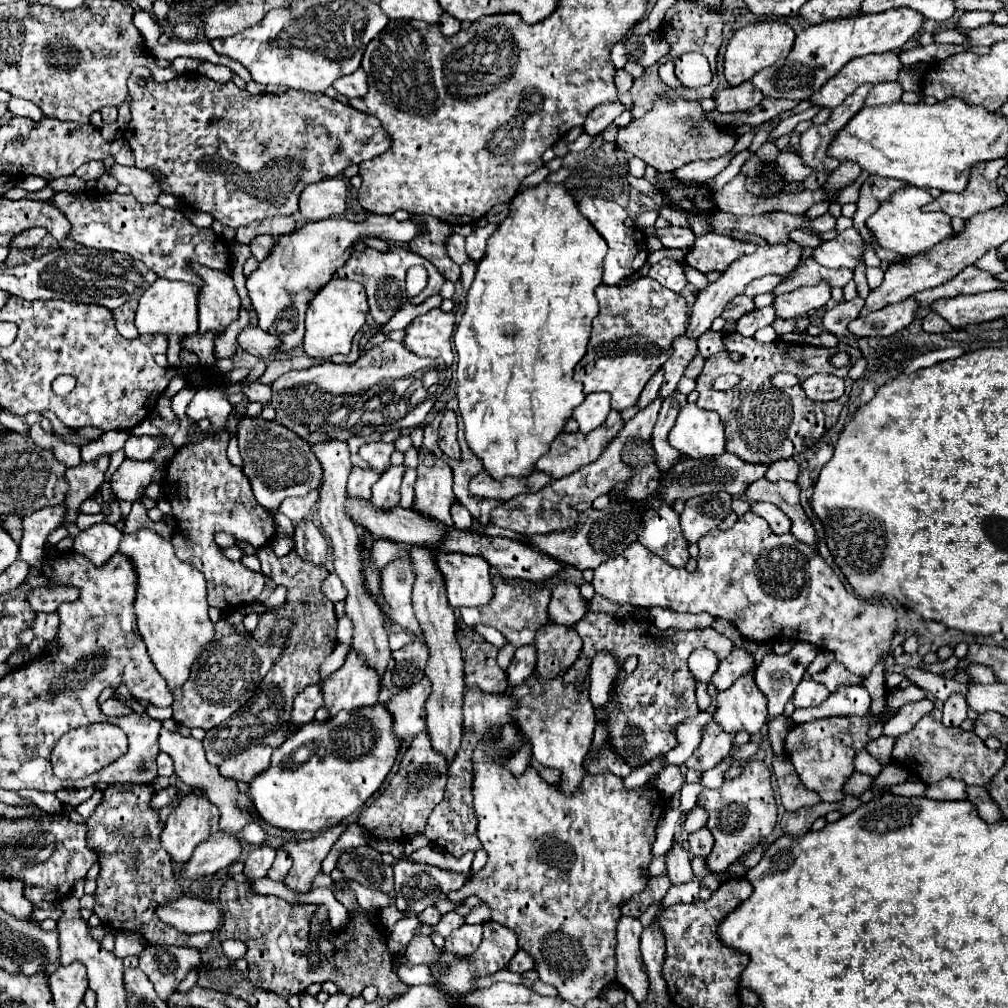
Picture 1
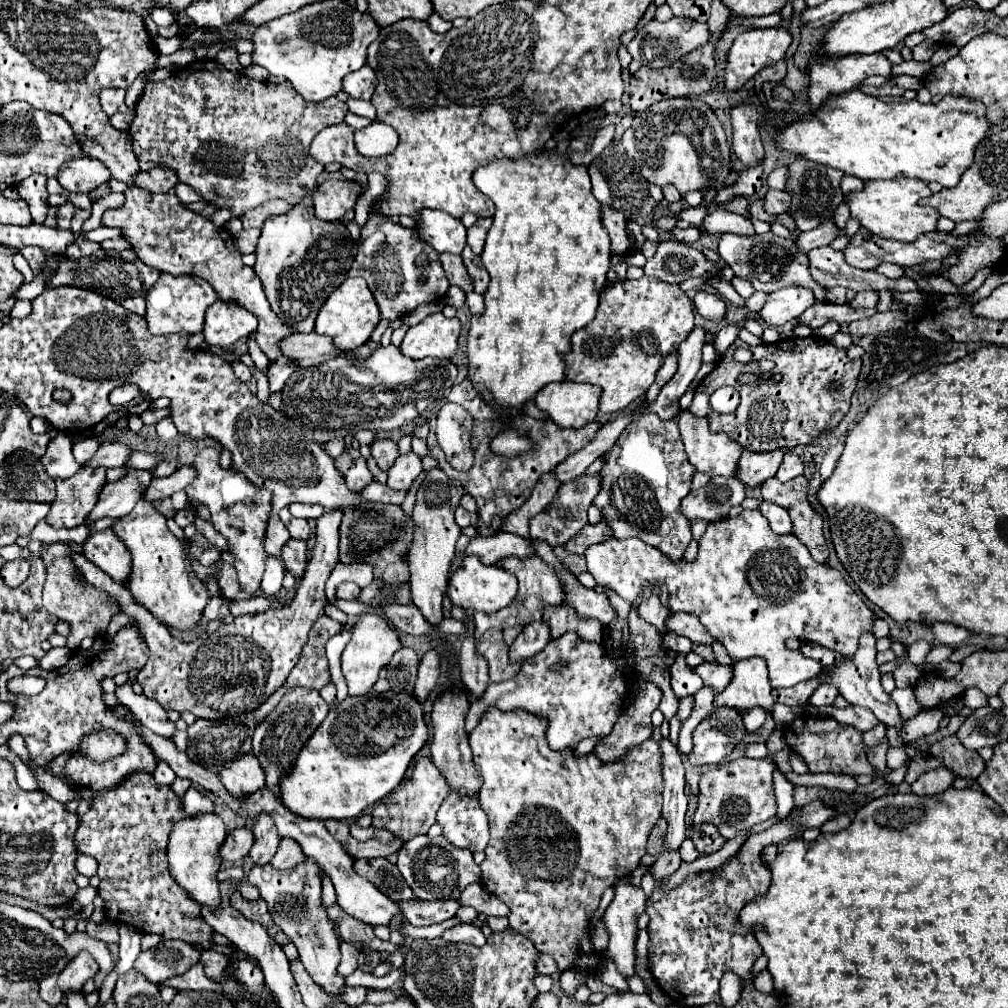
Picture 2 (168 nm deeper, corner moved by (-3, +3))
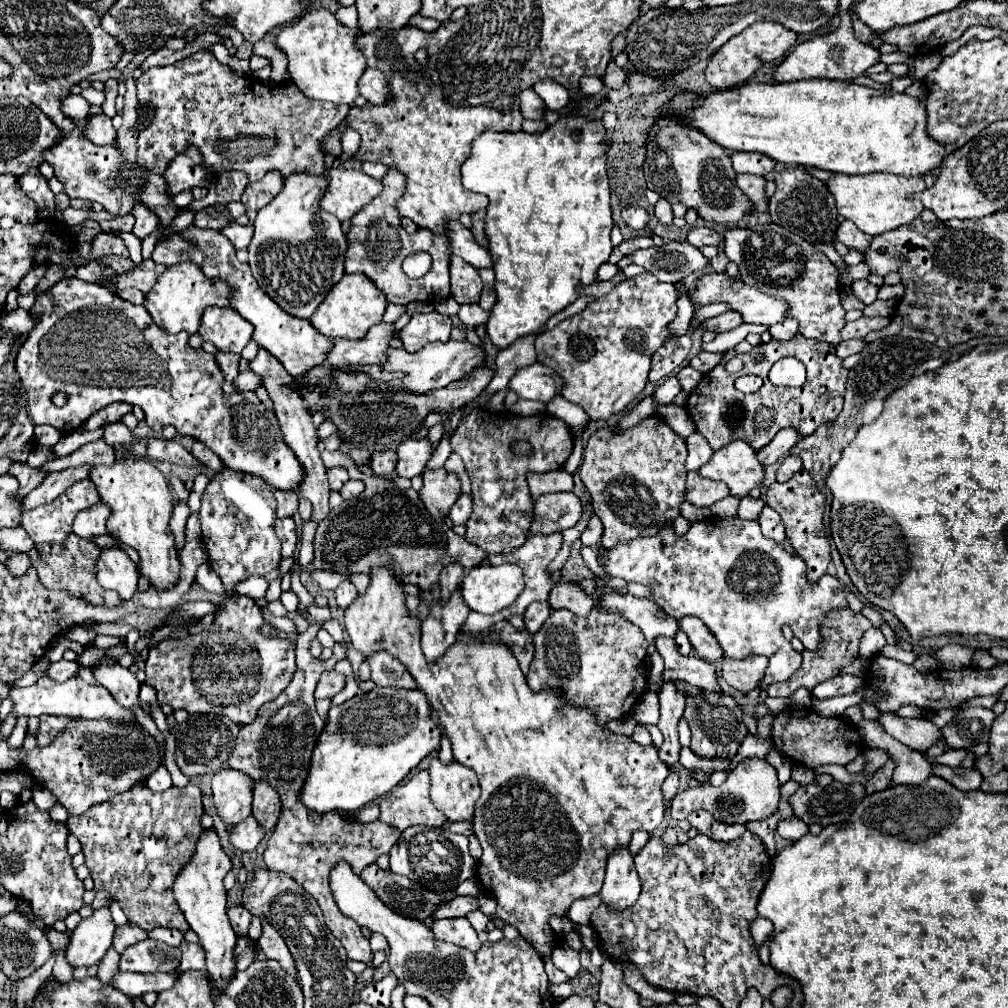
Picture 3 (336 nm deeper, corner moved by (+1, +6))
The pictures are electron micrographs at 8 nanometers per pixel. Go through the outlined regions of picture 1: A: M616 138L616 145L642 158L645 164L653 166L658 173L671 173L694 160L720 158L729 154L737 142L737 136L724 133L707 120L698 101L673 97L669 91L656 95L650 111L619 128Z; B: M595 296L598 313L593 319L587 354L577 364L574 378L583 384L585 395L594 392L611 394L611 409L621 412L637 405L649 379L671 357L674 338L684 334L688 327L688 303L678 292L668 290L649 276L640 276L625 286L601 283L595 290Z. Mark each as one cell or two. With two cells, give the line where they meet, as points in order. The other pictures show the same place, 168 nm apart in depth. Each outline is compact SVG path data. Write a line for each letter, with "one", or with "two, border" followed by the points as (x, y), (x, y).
A: one
B: one

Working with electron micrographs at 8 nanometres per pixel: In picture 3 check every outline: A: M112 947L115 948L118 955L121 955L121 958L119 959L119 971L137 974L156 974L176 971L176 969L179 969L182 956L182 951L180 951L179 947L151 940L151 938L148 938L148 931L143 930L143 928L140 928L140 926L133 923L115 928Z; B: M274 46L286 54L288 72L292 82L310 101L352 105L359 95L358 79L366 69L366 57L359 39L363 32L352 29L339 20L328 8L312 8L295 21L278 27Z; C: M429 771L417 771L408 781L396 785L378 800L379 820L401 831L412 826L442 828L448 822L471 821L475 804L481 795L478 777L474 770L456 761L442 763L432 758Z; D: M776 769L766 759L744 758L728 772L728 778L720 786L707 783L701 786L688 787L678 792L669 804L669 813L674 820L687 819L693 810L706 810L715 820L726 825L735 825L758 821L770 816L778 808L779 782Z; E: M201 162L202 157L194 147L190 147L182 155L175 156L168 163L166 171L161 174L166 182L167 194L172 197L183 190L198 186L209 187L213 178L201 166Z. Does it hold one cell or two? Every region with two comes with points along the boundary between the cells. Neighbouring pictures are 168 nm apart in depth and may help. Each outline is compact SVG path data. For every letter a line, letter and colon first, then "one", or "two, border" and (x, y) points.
A: two, border (148, 938), (136, 941), (121, 955)
B: one
C: two, border (429, 771), (429, 795), (433, 805), (448, 821)
D: one
E: one

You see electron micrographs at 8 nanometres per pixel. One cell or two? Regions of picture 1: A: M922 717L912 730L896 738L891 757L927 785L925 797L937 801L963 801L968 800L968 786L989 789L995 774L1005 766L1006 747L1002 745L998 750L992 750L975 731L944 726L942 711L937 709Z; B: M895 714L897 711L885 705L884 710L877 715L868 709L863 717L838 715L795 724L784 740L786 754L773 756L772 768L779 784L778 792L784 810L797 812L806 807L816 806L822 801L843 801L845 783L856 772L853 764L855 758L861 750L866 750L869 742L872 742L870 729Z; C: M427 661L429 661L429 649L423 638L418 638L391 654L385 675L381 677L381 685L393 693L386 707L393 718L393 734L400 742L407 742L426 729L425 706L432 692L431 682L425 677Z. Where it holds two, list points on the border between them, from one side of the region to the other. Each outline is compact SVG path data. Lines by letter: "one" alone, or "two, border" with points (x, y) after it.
A: two, border (927, 785), (945, 777), (954, 777), (962, 780), (967, 787)
B: two, border (786, 754), (800, 781), (814, 791), (822, 800)
C: two, border (424, 677), (408, 687), (393, 695)

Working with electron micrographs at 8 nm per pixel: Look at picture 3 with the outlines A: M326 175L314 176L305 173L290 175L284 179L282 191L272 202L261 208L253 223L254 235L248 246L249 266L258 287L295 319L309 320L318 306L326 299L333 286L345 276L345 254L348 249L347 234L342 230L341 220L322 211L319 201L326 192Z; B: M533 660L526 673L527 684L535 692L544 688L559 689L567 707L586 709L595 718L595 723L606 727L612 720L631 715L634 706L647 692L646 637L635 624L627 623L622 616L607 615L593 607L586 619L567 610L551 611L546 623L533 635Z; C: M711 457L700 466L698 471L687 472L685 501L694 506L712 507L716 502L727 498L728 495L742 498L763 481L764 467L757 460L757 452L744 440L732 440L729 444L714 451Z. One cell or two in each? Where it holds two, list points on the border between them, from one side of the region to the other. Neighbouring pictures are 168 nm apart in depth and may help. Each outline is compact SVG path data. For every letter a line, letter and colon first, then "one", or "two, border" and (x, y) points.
A: one
B: one
C: two, border (697, 471), (704, 477), (722, 481), (729, 489), (730, 494)

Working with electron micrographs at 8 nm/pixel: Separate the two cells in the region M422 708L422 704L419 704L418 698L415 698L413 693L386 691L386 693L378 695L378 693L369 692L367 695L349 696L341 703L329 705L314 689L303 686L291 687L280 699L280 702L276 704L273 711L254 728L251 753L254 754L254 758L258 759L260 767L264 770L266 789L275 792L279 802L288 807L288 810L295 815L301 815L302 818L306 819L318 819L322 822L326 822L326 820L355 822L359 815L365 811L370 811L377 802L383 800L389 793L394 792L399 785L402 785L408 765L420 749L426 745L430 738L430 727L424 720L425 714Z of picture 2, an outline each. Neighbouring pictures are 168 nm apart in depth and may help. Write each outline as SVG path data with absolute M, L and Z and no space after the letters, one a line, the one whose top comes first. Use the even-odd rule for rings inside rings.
M303 686L291 687L276 704L273 711L254 728L252 734L251 753L258 759L264 770L265 786L269 791L279 792L282 778L289 775L294 762L298 759L299 751L314 735L324 722L331 705L326 703L320 693Z
M386 691L386 693L380 693L379 695L378 693L369 692L367 695L349 696L341 703L331 705L324 722L321 723L314 735L311 735L302 751L299 751L298 759L295 760L289 775L282 778L280 790L276 793L277 799L283 803L283 806L288 807L288 810L295 815L301 815L302 818L318 819L322 822L326 822L326 820L355 822L359 815L365 811L370 811L377 802L383 800L389 793L394 792L399 785L402 785L408 765L410 765L410 762L420 749L426 745L430 738L430 727L424 720L425 714L422 708L422 704L419 704L418 698L415 698L413 693L394 693L394 691Z

